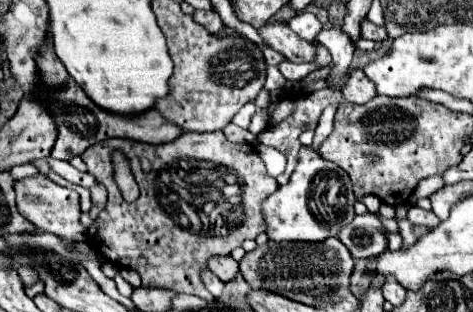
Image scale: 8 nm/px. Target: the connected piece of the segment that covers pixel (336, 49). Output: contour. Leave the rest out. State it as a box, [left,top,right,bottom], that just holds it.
[315,29,355,87]

